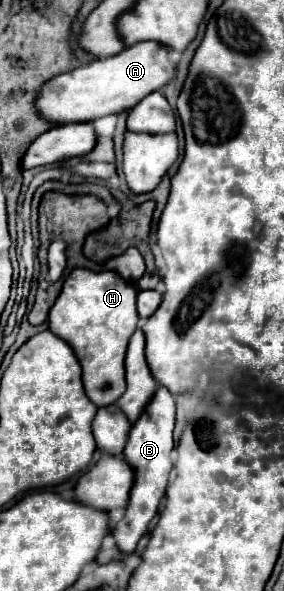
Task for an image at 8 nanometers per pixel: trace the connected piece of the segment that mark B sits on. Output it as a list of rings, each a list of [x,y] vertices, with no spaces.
[[[158,388],[154,394],[154,402],[150,402],[150,408],[146,408],[146,414],[138,418],[138,422],[132,426],[126,448],[124,448],[124,460],[132,466],[134,470],[134,484],[130,490],[130,500],[126,506],[124,518],[110,530],[110,534],[116,540],[116,548],[124,554],[134,552],[138,540],[146,532],[150,520],[158,512],[160,498],[166,492],[168,484],[168,474],[172,470],[172,450],[174,450],[174,440],[172,440],[172,430],[174,430],[174,396],[166,388]]]

